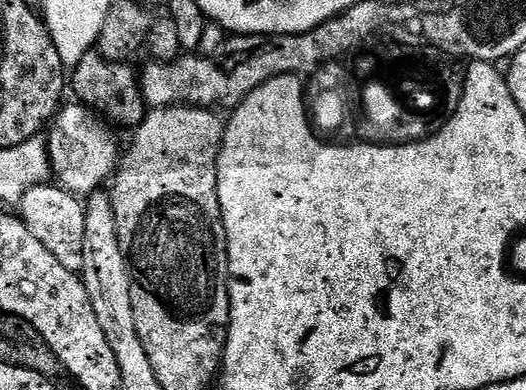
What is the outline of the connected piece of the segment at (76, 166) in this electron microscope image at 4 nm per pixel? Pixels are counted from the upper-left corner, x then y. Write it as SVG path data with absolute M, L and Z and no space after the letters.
M66 104L56 116L55 141L60 149L65 151L73 146L73 157L55 157L51 167L60 183L71 193L88 196L96 192L105 178L116 172L119 165L120 152L117 153L117 143L114 135L99 119L98 121L81 105Z

